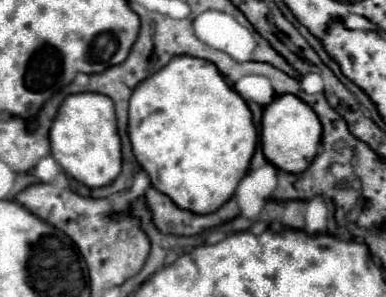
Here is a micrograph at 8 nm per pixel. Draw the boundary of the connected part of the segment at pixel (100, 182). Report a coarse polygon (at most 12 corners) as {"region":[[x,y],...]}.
{"region":[[68,95],[49,131],[52,157],[88,187],[122,169],[114,103]]}

